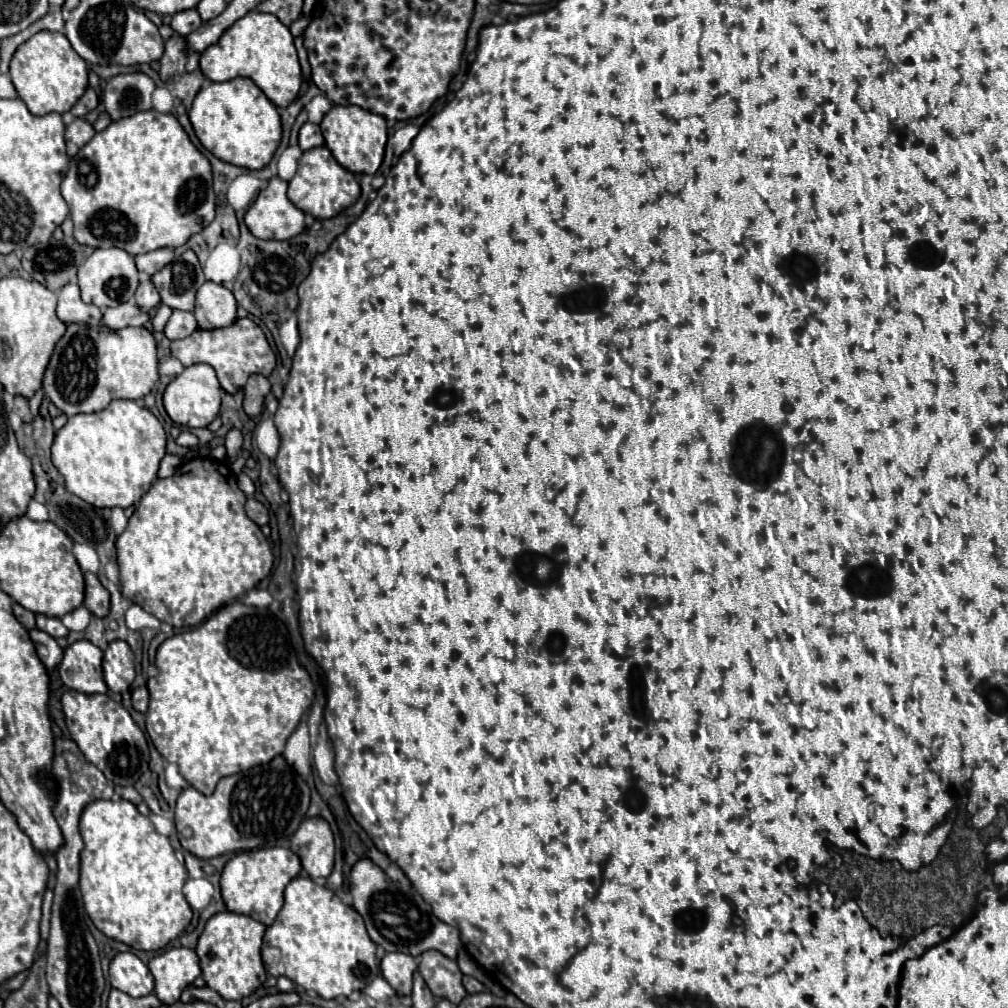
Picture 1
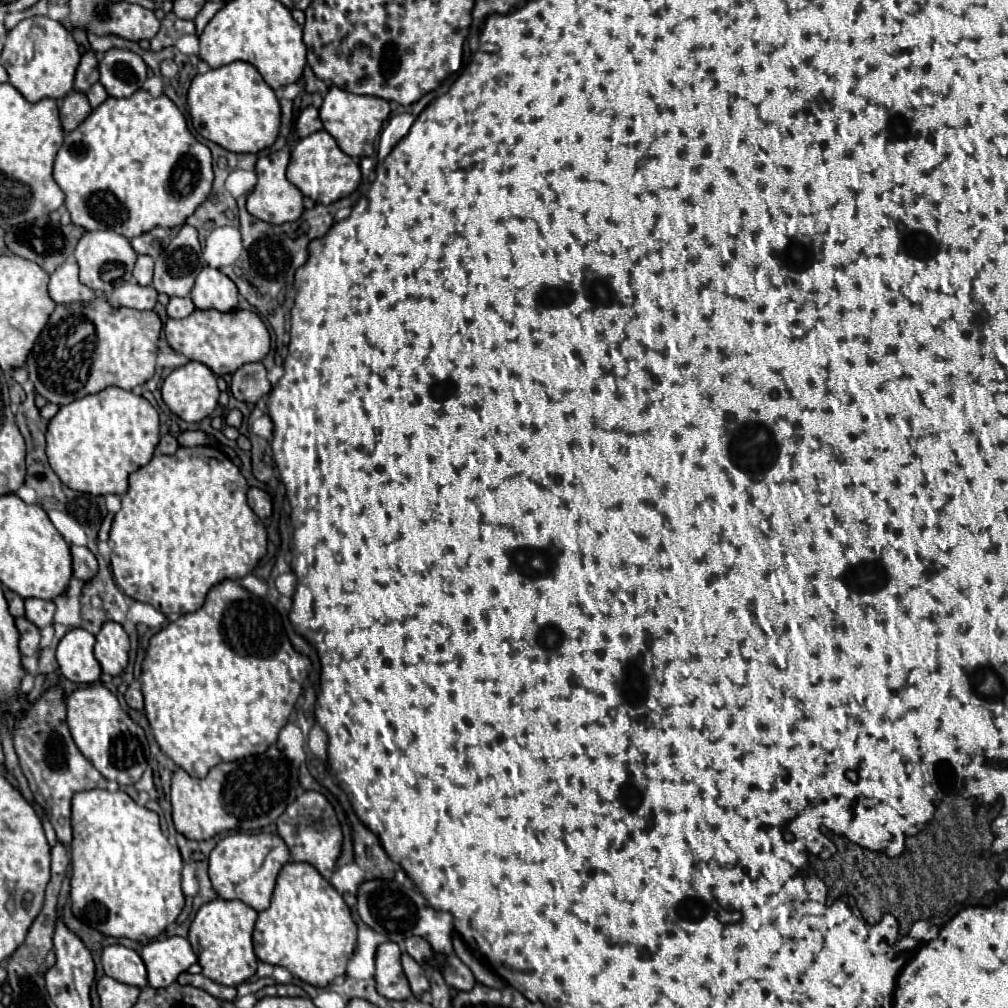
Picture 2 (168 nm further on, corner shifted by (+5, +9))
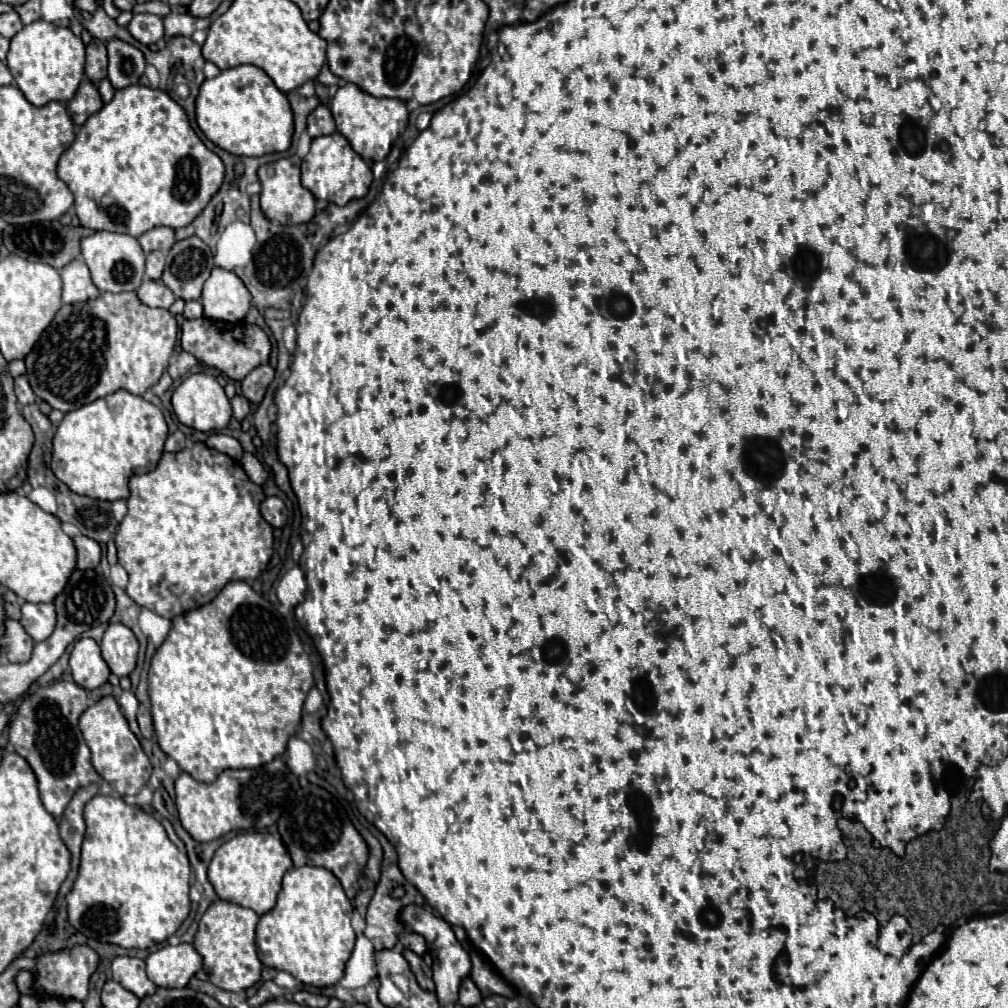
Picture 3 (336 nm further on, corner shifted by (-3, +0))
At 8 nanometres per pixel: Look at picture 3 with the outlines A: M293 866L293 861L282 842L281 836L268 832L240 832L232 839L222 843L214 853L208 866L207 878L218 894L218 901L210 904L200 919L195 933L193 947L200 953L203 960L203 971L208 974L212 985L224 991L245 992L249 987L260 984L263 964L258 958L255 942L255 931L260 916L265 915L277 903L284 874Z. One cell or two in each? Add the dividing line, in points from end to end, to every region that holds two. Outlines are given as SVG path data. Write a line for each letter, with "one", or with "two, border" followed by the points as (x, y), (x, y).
A: two, border (219, 900), (228, 900), (241, 906), (246, 906), (259, 916)

